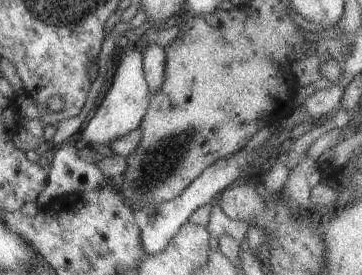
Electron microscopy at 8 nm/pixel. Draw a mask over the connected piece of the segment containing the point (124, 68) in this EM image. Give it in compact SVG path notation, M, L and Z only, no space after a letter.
M124 48L122 51L121 60L108 93L94 116L83 127L82 137L89 147L97 148L101 145L108 148L111 141L122 138L125 133L138 128L147 112L152 93L143 70L143 54L130 48Z

